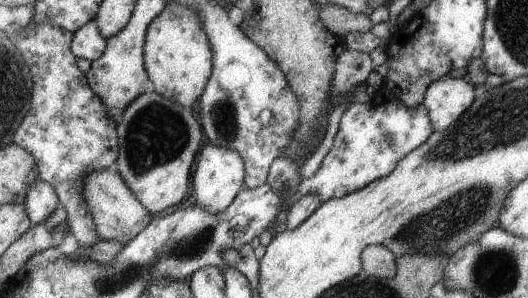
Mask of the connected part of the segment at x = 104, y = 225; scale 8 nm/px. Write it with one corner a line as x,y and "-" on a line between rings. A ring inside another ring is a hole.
108,168
95,170
85,183
85,201
92,215
100,239
117,240
129,243
149,225
153,217
150,211
139,201
118,172

